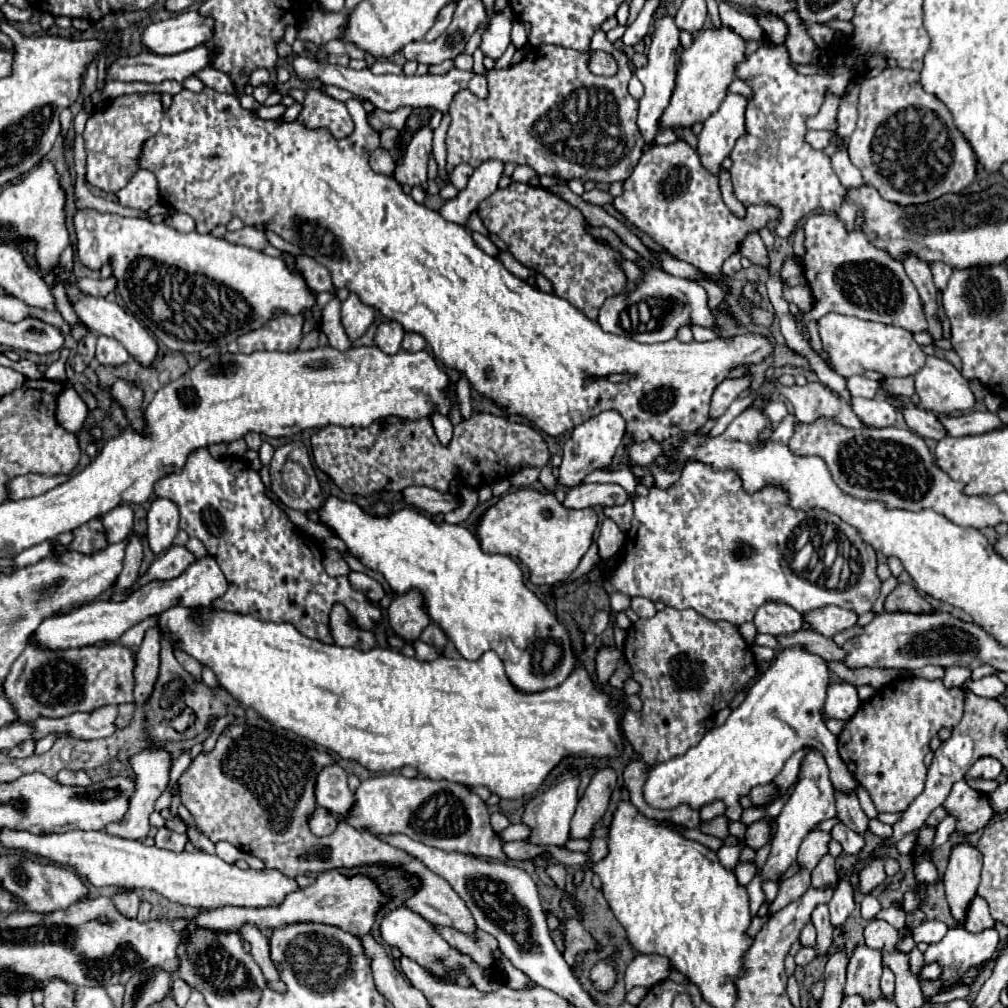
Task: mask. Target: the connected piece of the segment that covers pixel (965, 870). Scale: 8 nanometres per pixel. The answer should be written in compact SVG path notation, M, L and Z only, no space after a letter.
M969 844L955 846L943 882L951 916L957 920L957 926L965 924L969 904L977 896L979 880L981 880L981 852L977 852L977 848Z

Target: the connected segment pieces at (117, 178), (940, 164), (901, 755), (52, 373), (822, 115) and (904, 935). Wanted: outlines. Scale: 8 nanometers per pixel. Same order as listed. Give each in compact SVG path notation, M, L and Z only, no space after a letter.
M159 92L147 94L125 94L107 102L107 106L97 108L83 130L85 152L87 152L87 170L85 180L101 188L103 192L119 192L127 186L131 176L139 170L139 158L143 144L159 132L163 118L163 104Z
M885 68L879 76L867 78L861 84L859 94L859 122L851 138L847 140L847 152L851 162L861 170L863 182L877 188L885 200L893 200L901 206L923 204L949 192L963 192L975 180L975 156L967 140L955 128L951 112L927 94L919 84L919 72L905 68Z
M907 676L889 682L875 690L875 694L861 704L857 714L847 720L843 732L837 738L839 756L847 764L853 778L869 792L877 812L905 812L907 806L923 792L927 768L923 764L929 752L929 742L941 728L953 728L963 716L963 692L961 688L945 688L941 680L927 680L921 676Z
M63 347L60 350L59 360L48 366L45 377L51 381L65 383L67 381L65 365L69 355L70 350Z
M825 94L825 100L821 104L821 110L807 120L807 128L817 128L817 130L829 130L837 128L837 108L839 108L839 98L835 94Z
M901 928L901 930L899 930L897 948L899 948L901 952L909 952L909 950L915 948L915 942L913 942L913 938L911 938L911 930L907 930L907 928Z

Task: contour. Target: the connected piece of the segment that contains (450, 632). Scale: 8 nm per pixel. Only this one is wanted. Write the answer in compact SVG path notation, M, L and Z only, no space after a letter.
M327 498L325 508L319 510L321 520L337 532L347 544L349 552L359 558L367 568L385 576L395 594L405 594L409 588L421 590L433 622L437 622L453 646L465 660L479 660L487 650L497 652L502 659L507 677L521 692L541 692L559 686L575 668L571 636L565 624L549 612L549 608L525 586L523 572L511 556L485 554L477 538L465 526L435 524L429 516L415 508L403 508L387 518L373 518L357 504L339 498Z

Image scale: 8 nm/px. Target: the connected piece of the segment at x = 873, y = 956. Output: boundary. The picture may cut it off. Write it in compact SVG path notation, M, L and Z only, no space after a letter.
M865 946L855 948L855 952L849 960L849 966L847 966L845 994L861 996L865 1004L883 998L881 990L879 990L881 966L883 966L881 952L865 948Z

